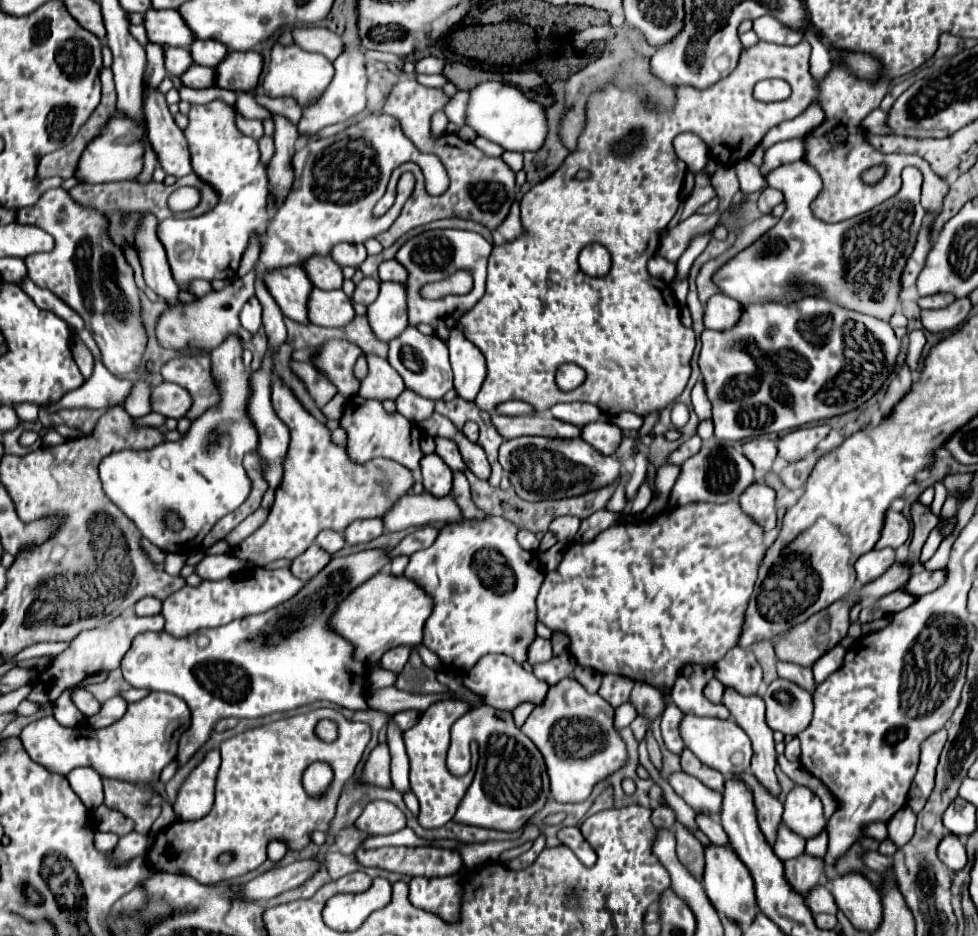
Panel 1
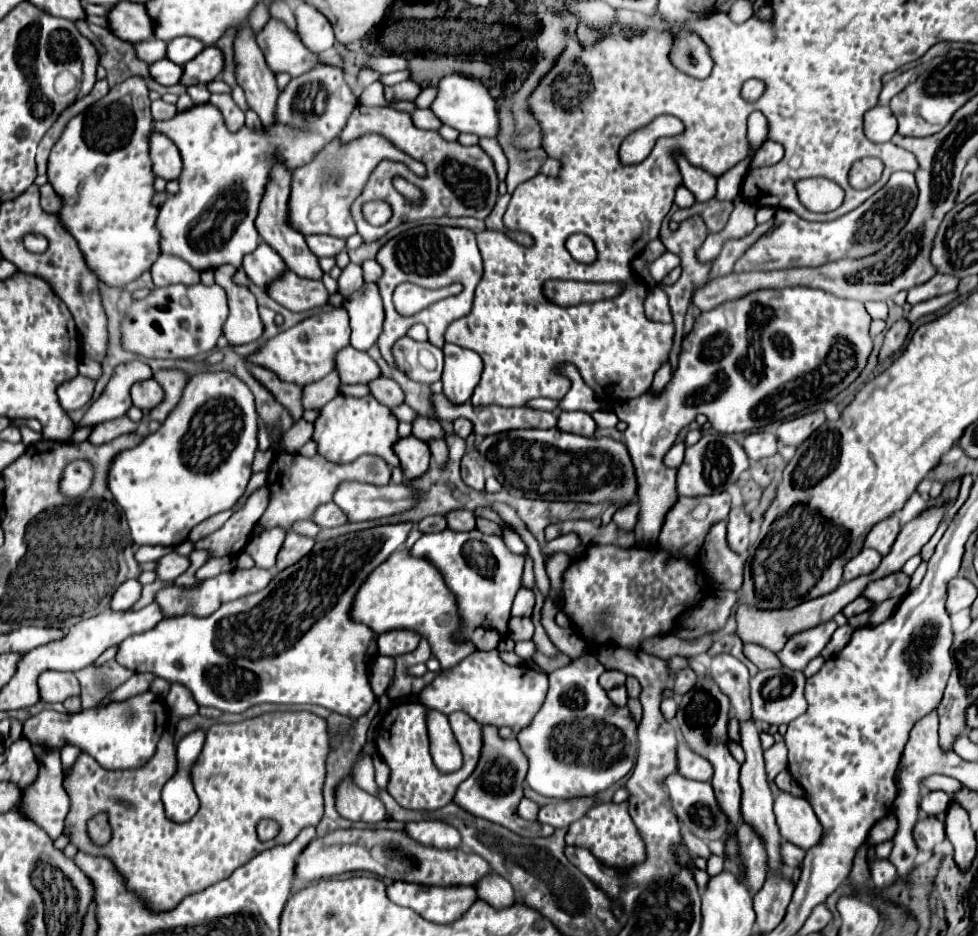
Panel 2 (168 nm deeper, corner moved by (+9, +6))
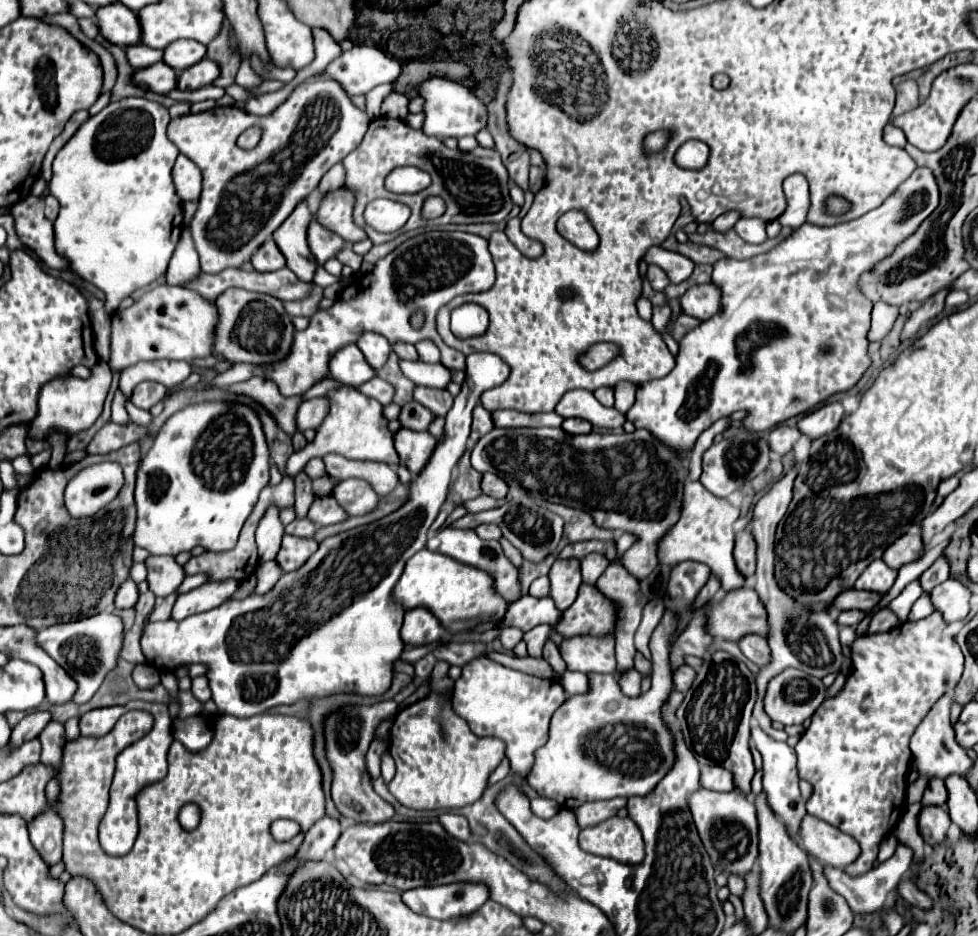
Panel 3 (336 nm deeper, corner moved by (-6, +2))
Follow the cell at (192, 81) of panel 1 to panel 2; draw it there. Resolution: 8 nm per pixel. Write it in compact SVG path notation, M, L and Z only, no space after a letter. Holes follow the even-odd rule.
M162 59L162 61L156 61L150 65L150 73L162 85L176 85L176 83L180 83L180 77L184 71L180 65L176 65L168 59Z

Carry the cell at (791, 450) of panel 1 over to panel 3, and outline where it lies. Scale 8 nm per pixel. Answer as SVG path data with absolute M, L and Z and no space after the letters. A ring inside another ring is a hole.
M833 401L833 403L819 407L817 411L809 413L807 417L803 417L799 421L799 431L811 439L817 439L817 437L837 429L841 419L843 419L843 407L839 401Z

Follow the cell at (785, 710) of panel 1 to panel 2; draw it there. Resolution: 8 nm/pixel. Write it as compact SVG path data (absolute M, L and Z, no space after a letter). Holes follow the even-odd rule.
M788 667L760 671L750 681L750 699L752 699L752 717L756 721L764 721L768 725L788 725L802 713L806 713L804 699L804 673L792 671Z

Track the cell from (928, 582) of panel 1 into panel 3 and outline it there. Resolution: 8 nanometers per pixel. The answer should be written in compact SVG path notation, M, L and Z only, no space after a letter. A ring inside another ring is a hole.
M847 589L847 593L839 593L839 597L835 597L835 601L831 601L831 609L827 611L847 611L847 609L859 609L869 613L877 603L879 603L879 595L871 593L871 591L857 591L857 589Z

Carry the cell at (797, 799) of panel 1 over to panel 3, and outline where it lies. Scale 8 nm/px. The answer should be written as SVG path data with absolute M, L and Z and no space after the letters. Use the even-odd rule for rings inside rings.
M805 815L799 839L809 855L819 859L823 865L831 865L837 869L845 869L847 865L851 865L861 851L859 843L851 835L811 815Z

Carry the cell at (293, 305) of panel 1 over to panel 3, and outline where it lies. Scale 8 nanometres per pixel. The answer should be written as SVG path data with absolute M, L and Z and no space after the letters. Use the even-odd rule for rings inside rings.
M269 239L259 247L259 251L255 251L255 255L251 257L251 265L255 267L255 271L261 271L261 273L277 271L277 269L285 267L285 257L279 251L279 247L275 245L275 241Z

